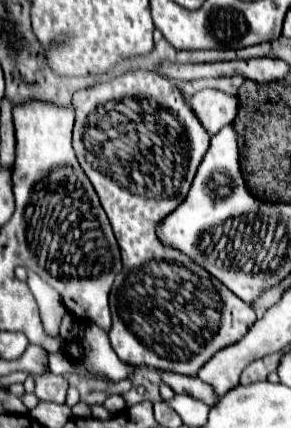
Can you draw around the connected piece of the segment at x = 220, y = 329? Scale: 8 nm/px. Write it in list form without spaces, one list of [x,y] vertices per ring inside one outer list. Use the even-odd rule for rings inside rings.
[[[127,72],[91,90],[79,90],[73,94],[71,106],[75,110],[75,156],[109,216],[123,256],[123,270],[117,274],[109,296],[113,316],[113,326],[109,330],[111,346],[125,364],[195,376],[215,352],[237,342],[255,322],[255,310],[249,304],[241,302],[235,306],[235,300],[225,300],[229,298],[229,290],[225,290],[219,280],[213,280],[207,270],[185,254],[163,246],[155,236],[157,220],[173,212],[189,192],[193,176],[209,148],[209,134],[185,104],[181,90],[157,72]],[[95,128],[101,128],[107,134],[107,140],[99,142],[99,134],[89,132]]]

